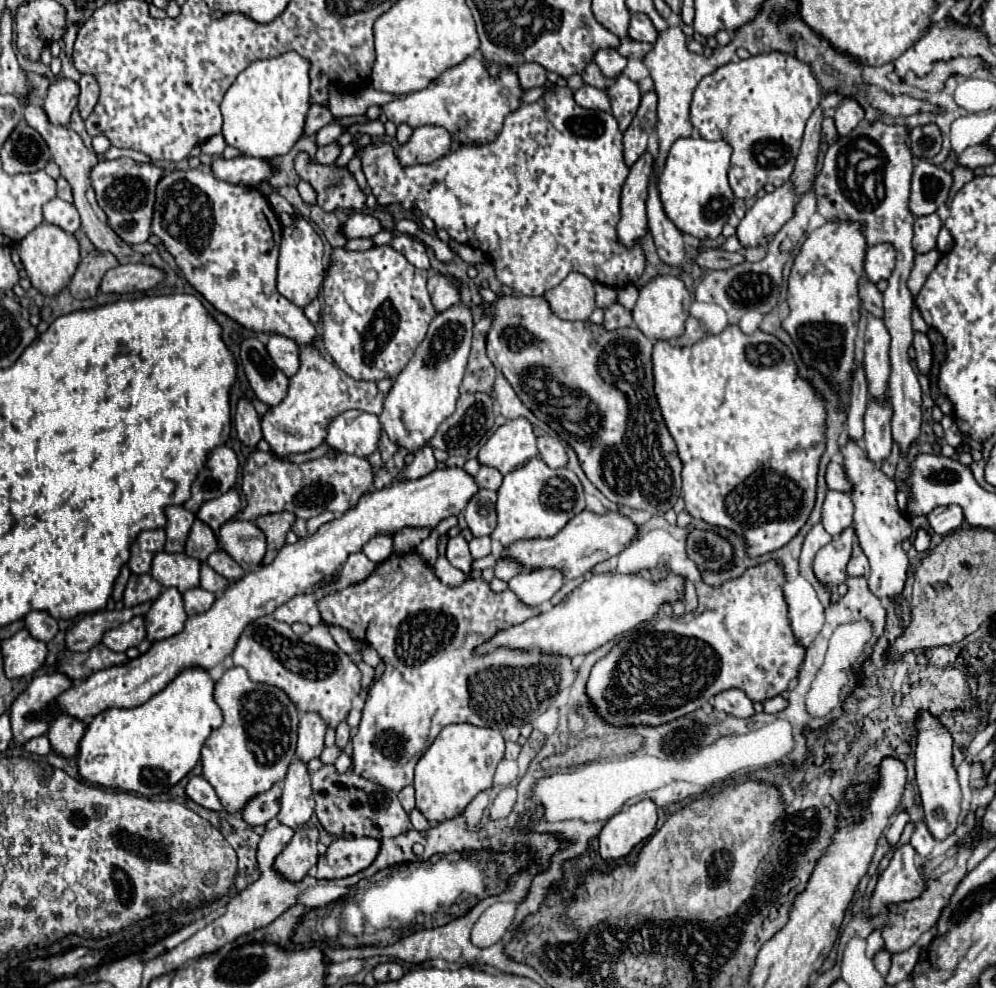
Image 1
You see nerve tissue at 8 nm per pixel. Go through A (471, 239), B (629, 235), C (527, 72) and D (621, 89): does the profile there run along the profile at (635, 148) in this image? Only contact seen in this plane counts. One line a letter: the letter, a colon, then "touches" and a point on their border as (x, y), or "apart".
A: touches (623, 151)
B: touches (638, 158)
C: apart
D: touches (634, 114)

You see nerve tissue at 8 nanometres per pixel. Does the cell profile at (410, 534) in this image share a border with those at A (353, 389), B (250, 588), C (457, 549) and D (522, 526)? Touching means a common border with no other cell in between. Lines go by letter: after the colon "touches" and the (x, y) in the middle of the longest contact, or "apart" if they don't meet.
A: apart
B: touches (412, 527)
C: apart
D: apart

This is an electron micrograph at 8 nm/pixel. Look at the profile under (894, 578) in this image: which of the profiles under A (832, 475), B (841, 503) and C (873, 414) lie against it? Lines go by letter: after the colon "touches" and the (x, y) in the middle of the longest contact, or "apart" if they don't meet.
A: touches (847, 478)
B: touches (853, 508)
C: touches (868, 457)

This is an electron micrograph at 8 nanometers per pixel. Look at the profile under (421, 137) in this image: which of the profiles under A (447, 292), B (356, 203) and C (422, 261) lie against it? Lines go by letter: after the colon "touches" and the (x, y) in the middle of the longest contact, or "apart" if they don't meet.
A: apart
B: apart
C: apart

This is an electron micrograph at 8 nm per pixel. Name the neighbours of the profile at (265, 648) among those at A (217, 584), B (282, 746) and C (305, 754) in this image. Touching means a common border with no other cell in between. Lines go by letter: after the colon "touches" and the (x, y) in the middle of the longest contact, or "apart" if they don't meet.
A: apart
B: touches (269, 684)
C: touches (318, 715)

